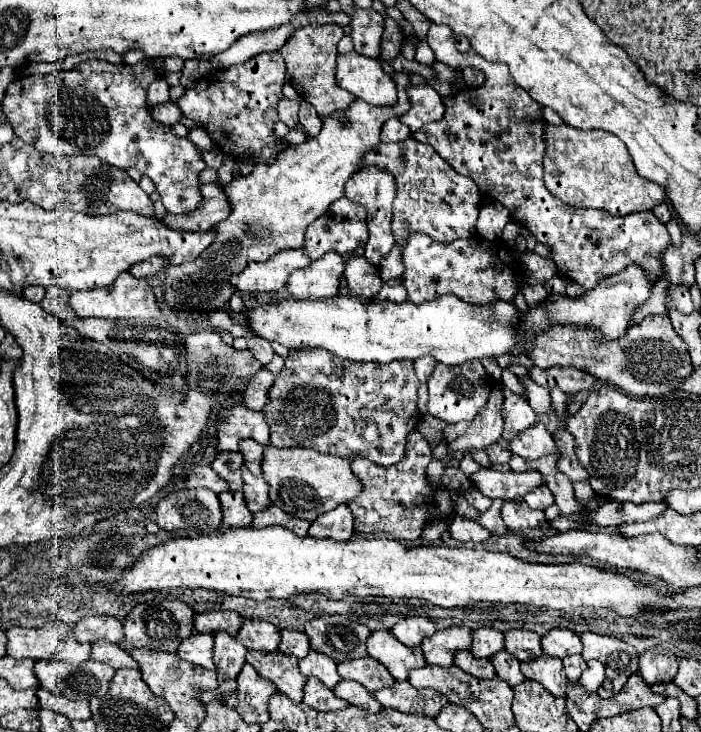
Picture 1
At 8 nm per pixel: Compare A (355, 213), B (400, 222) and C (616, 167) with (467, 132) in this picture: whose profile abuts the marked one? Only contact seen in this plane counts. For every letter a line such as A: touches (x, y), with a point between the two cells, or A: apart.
A: apart
B: touches (448, 164)
C: touches (568, 204)

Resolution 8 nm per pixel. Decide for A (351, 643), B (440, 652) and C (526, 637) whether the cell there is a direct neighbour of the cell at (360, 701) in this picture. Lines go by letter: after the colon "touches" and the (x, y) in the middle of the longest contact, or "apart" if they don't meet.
A: apart
B: apart
C: apart

